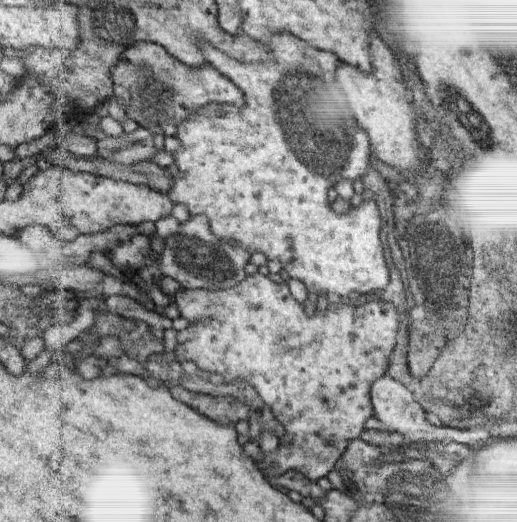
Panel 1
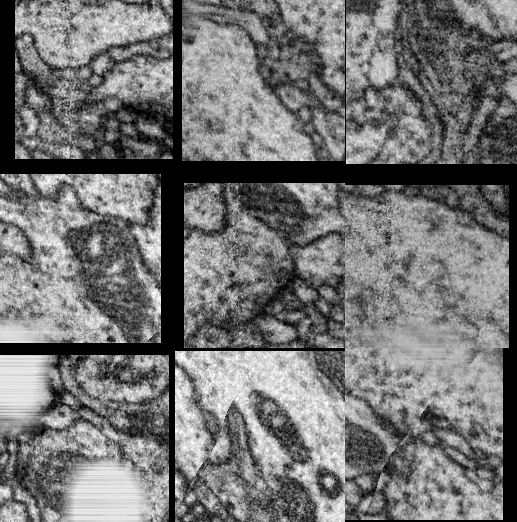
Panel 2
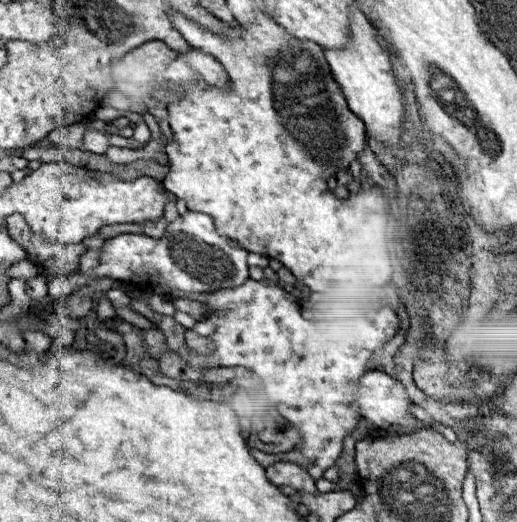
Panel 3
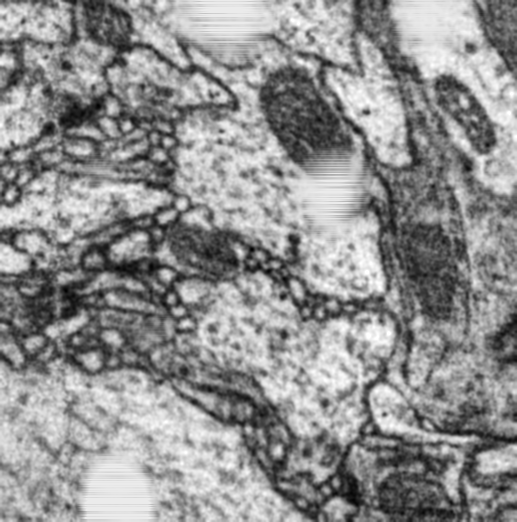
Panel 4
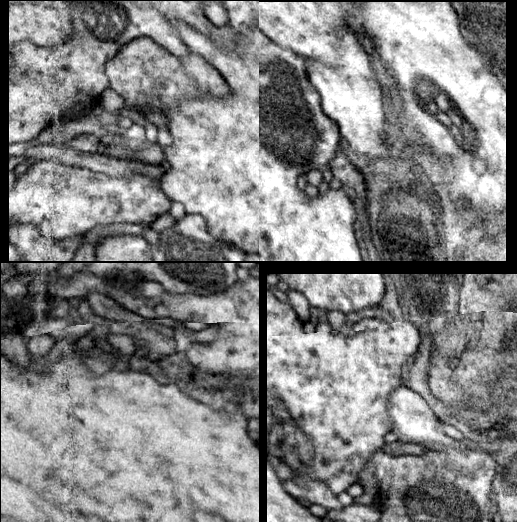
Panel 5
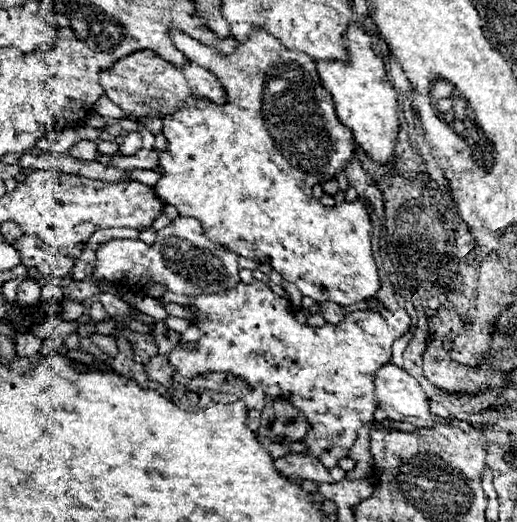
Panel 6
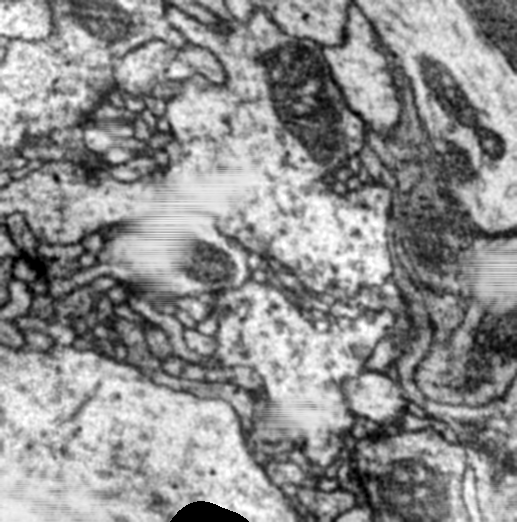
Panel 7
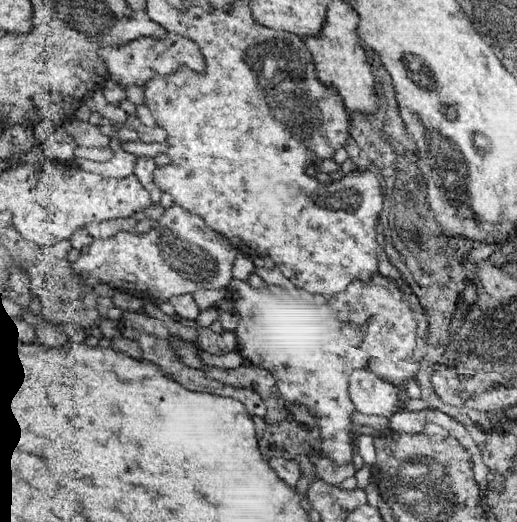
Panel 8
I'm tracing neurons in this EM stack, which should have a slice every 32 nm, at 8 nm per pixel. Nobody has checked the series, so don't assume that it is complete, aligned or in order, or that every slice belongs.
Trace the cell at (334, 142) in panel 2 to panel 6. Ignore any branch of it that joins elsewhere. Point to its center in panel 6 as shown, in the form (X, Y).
(347, 494)

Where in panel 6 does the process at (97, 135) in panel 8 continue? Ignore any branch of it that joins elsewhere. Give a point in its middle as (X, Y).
(86, 150)

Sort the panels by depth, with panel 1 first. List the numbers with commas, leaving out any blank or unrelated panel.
1, 4, 5, 6, 3, 7, 2, 8

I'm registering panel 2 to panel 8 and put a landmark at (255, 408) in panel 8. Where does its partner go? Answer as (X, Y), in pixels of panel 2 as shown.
(257, 33)

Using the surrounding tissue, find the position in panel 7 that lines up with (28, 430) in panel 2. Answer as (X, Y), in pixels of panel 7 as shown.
(370, 435)

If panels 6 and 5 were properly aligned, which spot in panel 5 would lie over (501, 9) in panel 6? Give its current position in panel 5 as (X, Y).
(479, 6)

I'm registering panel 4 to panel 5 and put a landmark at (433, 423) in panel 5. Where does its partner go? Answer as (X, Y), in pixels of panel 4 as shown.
(408, 416)

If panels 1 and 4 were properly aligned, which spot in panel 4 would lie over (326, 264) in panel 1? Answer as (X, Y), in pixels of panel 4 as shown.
(326, 269)

